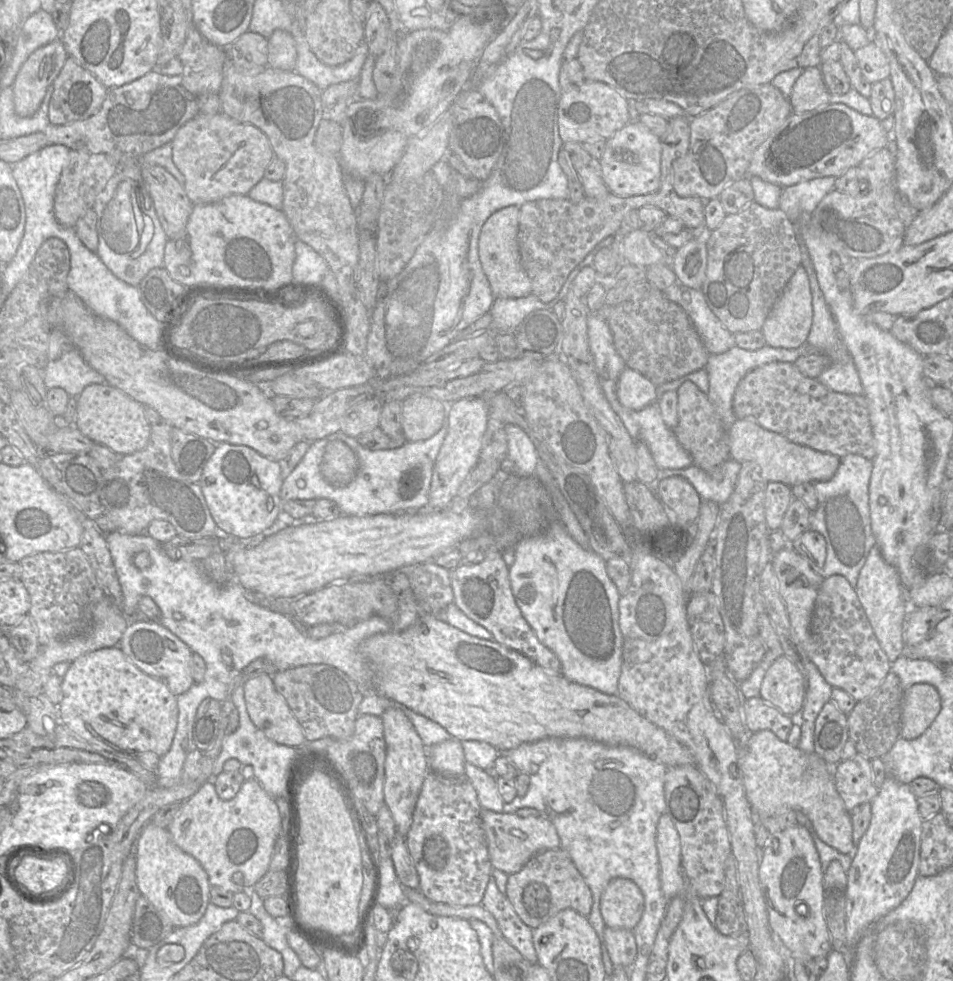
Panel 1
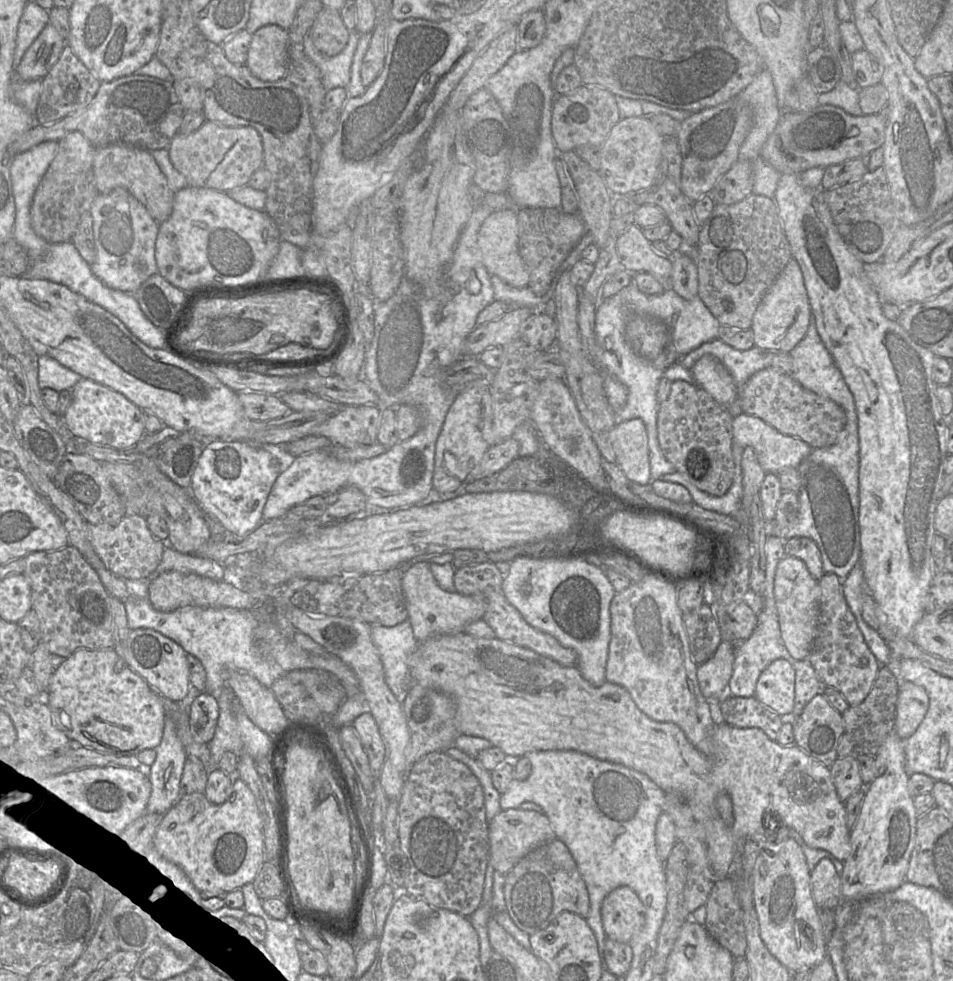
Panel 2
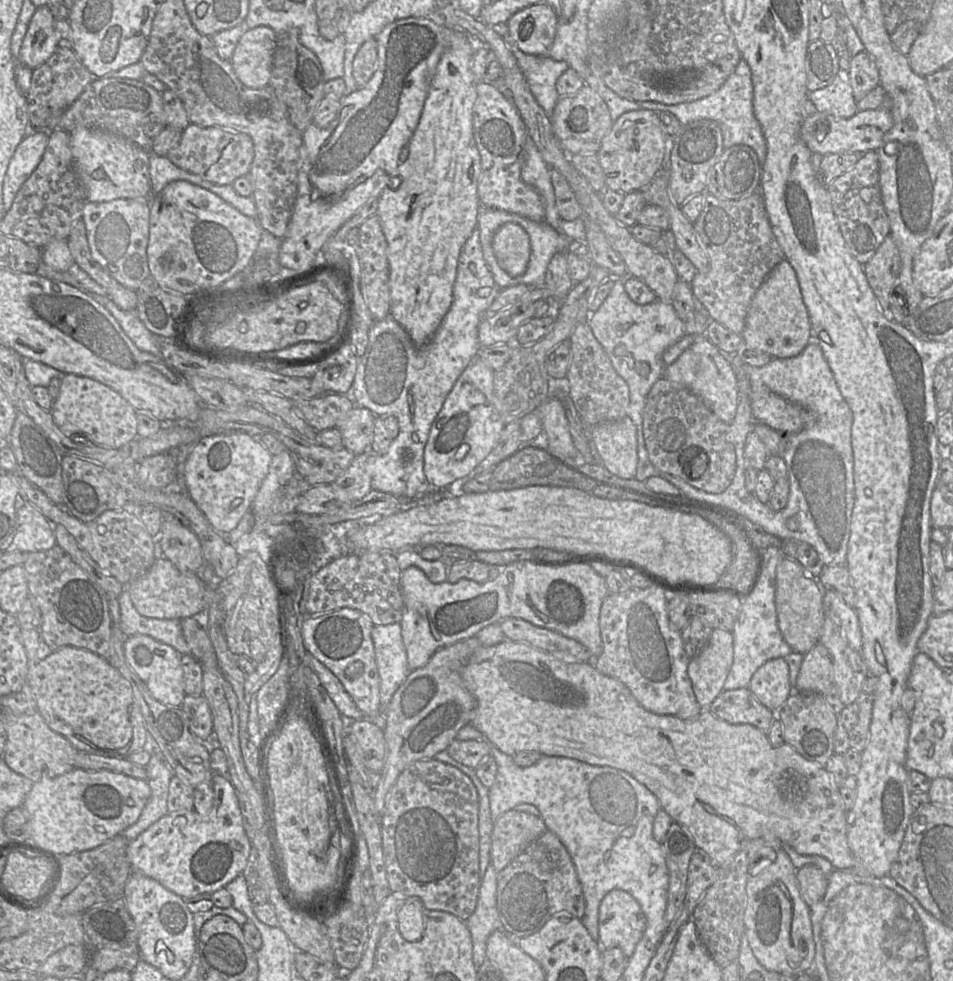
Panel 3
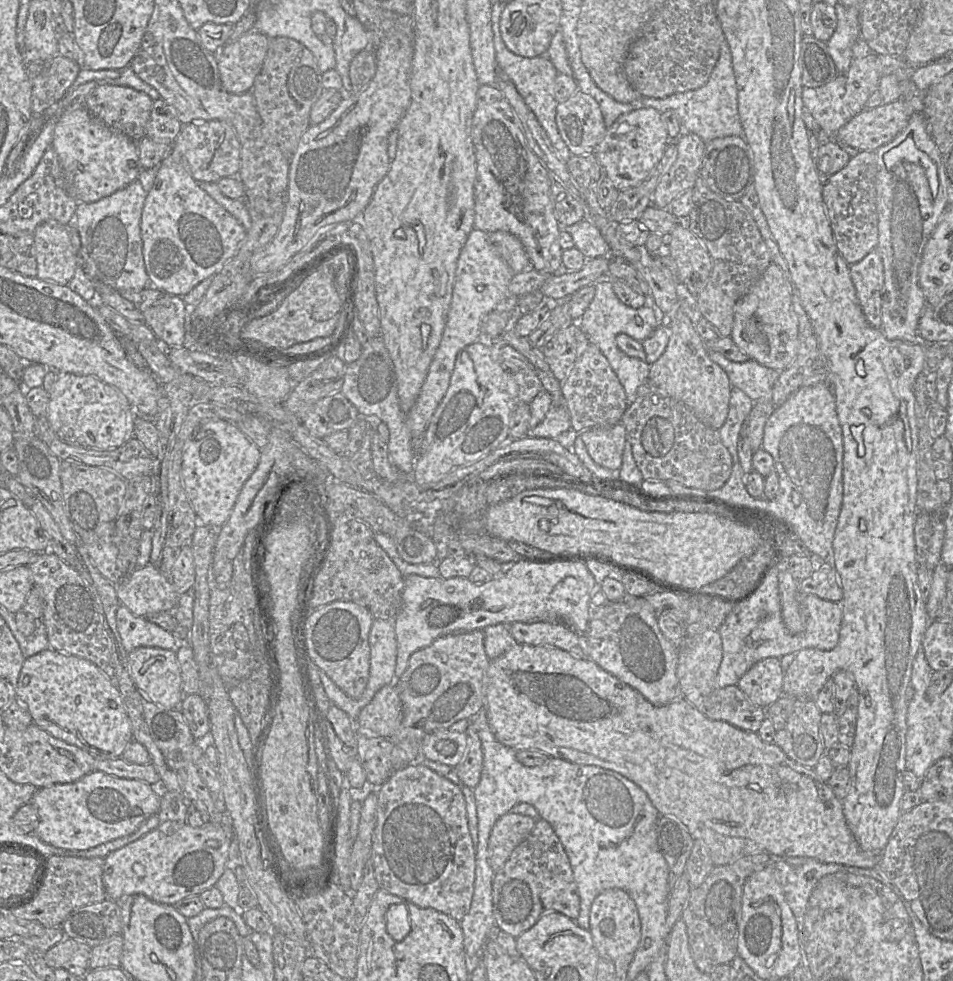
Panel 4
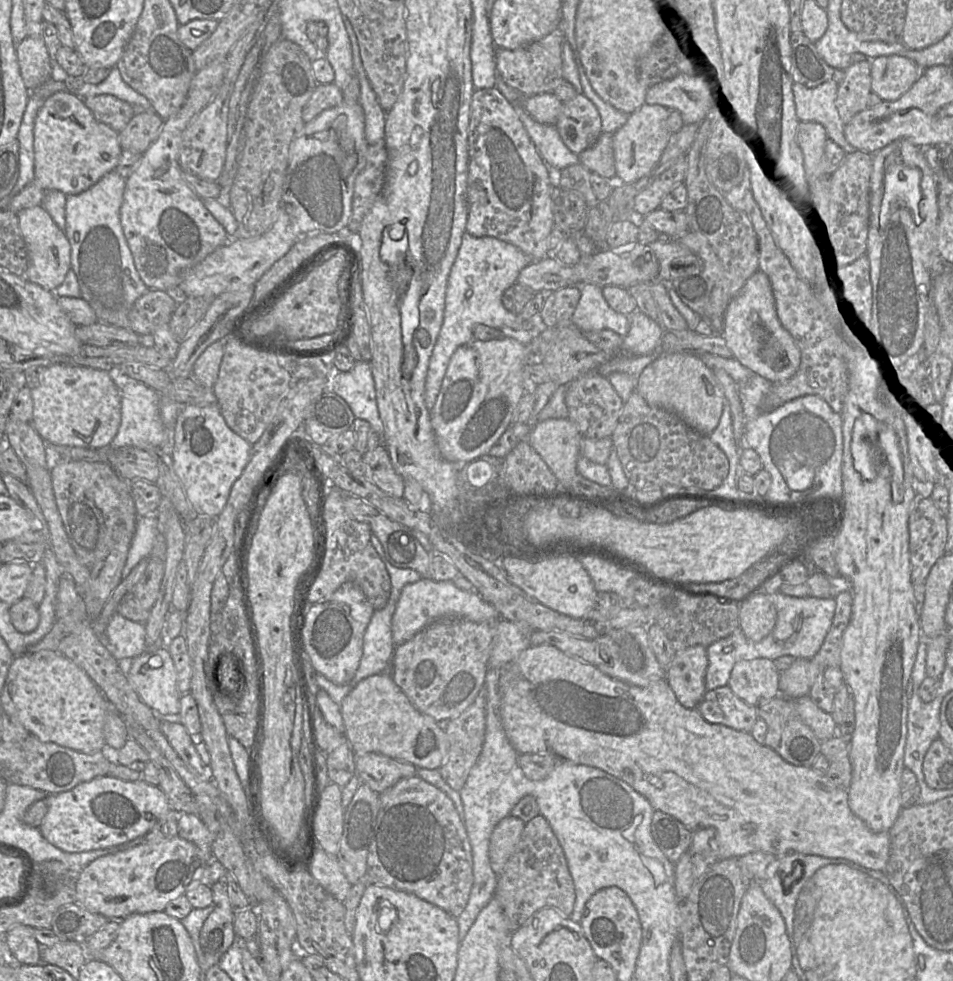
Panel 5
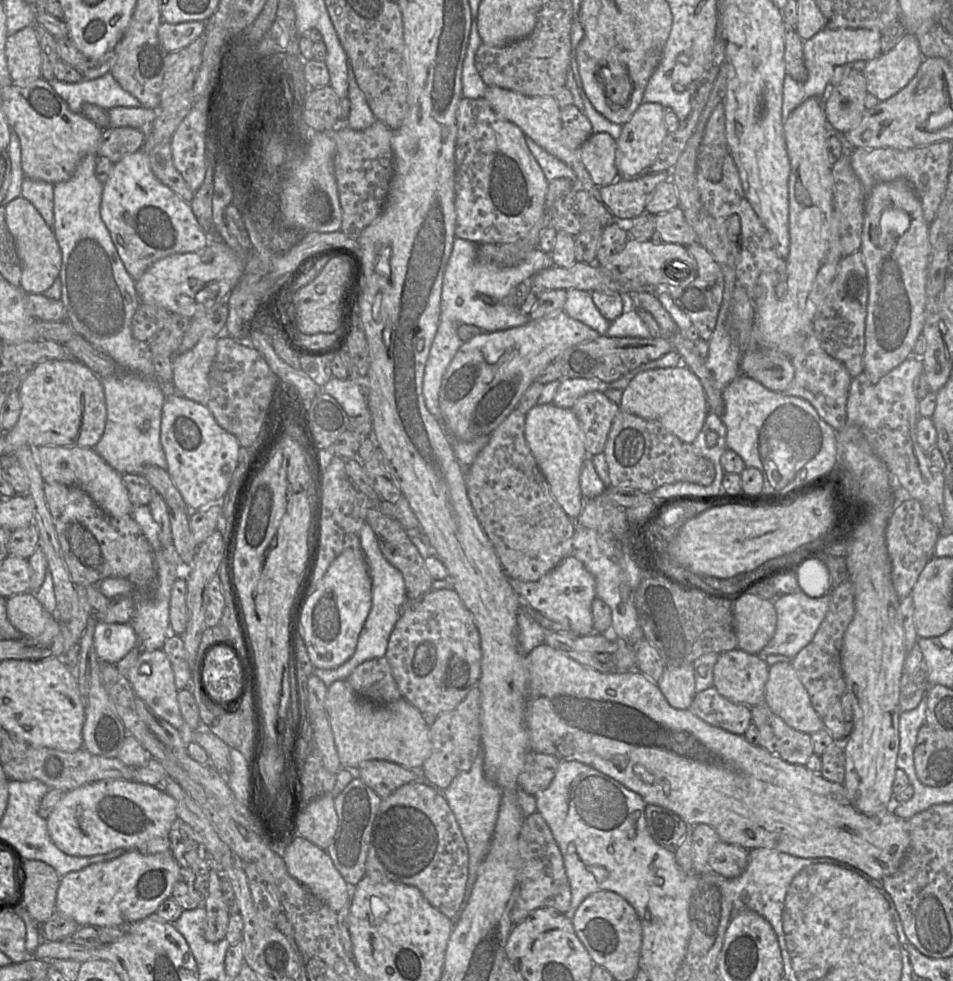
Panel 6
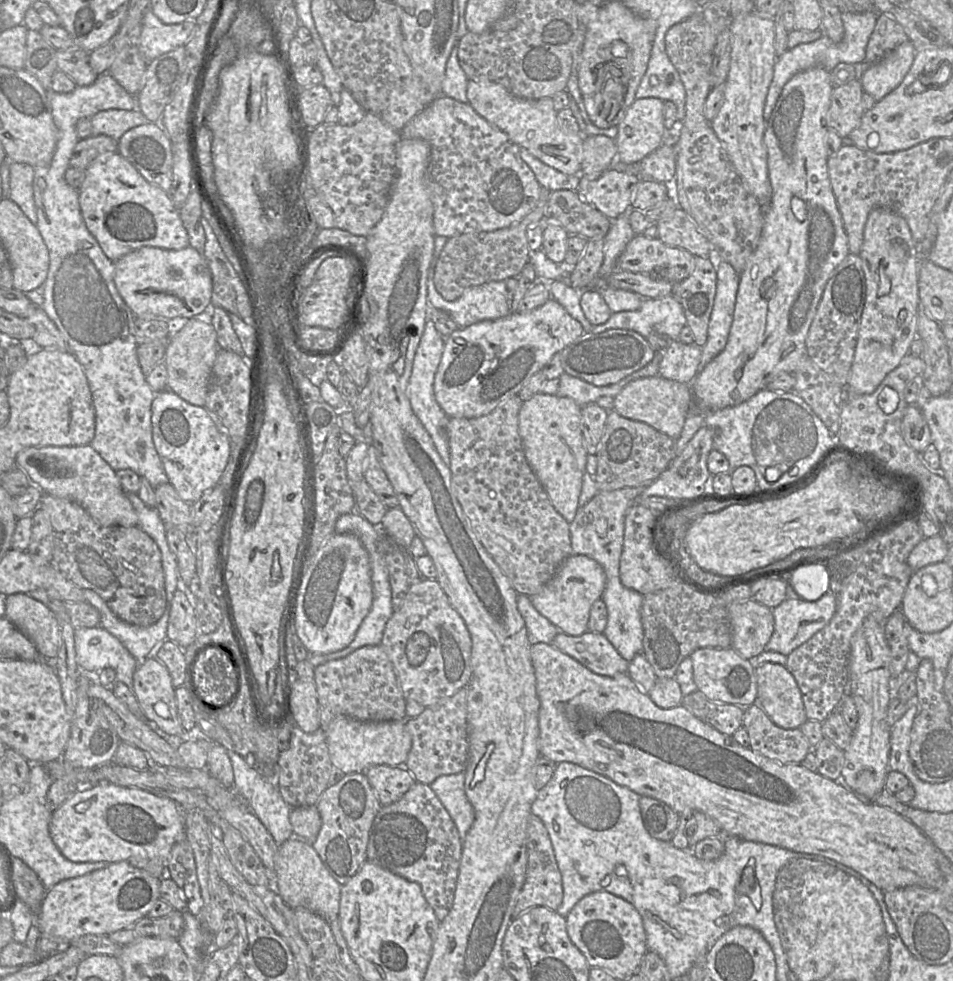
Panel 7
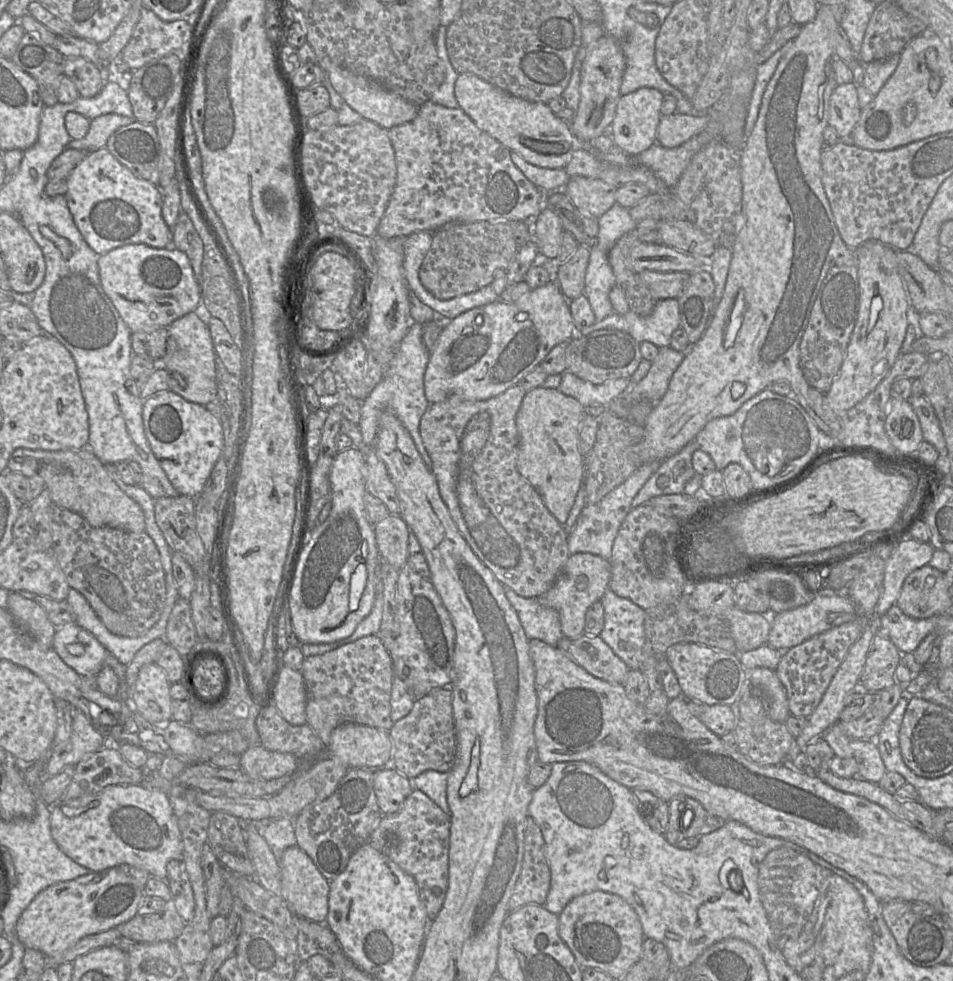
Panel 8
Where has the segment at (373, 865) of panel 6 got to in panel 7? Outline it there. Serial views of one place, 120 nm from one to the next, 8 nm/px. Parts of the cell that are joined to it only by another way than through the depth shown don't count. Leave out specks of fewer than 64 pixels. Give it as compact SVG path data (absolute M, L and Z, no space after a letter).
M416 782L399 800L382 806L373 821L367 846L367 861L418 883L439 921L447 916L453 905L461 857L462 842L456 825L428 784Z

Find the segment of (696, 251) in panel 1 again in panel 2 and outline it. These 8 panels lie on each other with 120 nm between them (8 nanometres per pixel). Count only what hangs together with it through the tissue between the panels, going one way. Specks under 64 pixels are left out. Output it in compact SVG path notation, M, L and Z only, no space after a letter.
M674 253L671 262L670 288L682 298L692 299L698 291L696 262L690 257L678 253Z

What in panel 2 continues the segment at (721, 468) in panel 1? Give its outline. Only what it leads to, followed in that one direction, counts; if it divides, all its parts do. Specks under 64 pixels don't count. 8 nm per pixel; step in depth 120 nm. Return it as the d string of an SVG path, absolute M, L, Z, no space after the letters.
M732 437L732 454L734 458L733 482L731 486L729 487L729 489L727 490L727 492L722 496L713 496L699 490L690 481L688 481L688 479L684 475L682 475L681 473L677 471L674 473L667 473L667 474L661 475L659 479L663 481L678 483L684 486L689 491L693 502L704 509L715 511L721 514L731 515L731 516L744 515L744 510L742 508L743 484L742 484L742 468L741 468L741 458L743 454L743 447L733 442L733 437Z

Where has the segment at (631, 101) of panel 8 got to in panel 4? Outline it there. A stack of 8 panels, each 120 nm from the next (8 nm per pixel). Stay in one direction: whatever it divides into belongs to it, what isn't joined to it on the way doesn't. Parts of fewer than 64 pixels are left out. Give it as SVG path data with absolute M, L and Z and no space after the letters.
M640 107L620 116L607 128L594 154L605 178L618 190L625 190L639 185L650 176L670 141L661 113L654 108Z

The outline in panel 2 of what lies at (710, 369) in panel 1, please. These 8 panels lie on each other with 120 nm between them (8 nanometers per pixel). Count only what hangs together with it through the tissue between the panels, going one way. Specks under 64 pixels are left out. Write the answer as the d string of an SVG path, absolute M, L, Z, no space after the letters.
M720 339L711 340L682 356L678 363L690 370L695 362L705 354L715 356L731 374L736 388L737 398L726 406L732 417L743 413L738 399L740 390L747 380L757 371L767 368L772 360L772 354L780 353L769 349L760 349L756 346L748 350L738 350Z

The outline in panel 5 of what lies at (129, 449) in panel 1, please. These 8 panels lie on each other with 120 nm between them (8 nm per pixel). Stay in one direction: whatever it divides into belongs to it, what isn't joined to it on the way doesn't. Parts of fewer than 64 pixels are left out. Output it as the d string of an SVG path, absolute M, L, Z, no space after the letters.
M74 365L48 366L41 375L40 384L31 389L31 397L33 416L30 423L47 445L108 448L118 432L121 423L121 394L107 371Z

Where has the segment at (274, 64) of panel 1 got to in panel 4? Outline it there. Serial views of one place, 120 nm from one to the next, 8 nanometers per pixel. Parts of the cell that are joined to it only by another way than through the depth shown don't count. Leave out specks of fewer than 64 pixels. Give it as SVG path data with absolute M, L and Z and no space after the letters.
M253 30L235 41L227 41L214 53L222 84L232 94L250 92L259 74L270 39Z

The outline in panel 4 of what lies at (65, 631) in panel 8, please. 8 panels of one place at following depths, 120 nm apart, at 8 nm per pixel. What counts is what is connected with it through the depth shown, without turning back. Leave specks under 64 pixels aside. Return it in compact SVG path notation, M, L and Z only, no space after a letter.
M121 604L117 609L116 621L122 645L127 653L139 647L157 647L176 651L178 641L183 641L146 618L134 615Z

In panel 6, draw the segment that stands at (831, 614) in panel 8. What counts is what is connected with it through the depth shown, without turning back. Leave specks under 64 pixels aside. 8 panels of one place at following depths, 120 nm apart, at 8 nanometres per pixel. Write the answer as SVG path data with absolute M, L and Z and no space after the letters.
M801 590L790 594L780 595L773 600L777 614L776 630L772 639L757 654L765 660L769 655L780 654L794 658L798 652L808 645L815 636L820 624L824 620L830 604L830 593L821 597L809 597Z

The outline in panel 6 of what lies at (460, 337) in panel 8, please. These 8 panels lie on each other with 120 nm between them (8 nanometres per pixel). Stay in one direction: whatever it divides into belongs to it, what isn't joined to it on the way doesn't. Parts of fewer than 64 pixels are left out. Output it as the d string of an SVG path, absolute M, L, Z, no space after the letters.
M560 311L544 318L531 319L522 326L484 332L463 342L442 378L439 391L439 407L448 430L462 441L490 435L517 407L524 392L544 367L553 363L569 347L599 336L597 331Z

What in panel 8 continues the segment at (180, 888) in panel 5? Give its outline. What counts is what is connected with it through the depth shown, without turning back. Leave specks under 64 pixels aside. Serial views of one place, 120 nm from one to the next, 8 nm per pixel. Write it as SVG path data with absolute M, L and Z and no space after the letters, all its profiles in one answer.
M119 867L59 882L40 892L23 911L16 923L16 937L27 949L38 950L46 957L58 956L83 937L115 928L135 917L142 896L143 889Z

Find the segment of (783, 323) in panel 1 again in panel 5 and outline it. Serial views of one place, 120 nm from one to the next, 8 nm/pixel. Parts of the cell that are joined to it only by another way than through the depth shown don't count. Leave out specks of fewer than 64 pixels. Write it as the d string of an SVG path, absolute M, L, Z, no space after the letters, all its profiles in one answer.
M761 271L754 273L729 303L720 335L734 359L772 384L792 377L800 364L800 351L778 319L771 282Z

